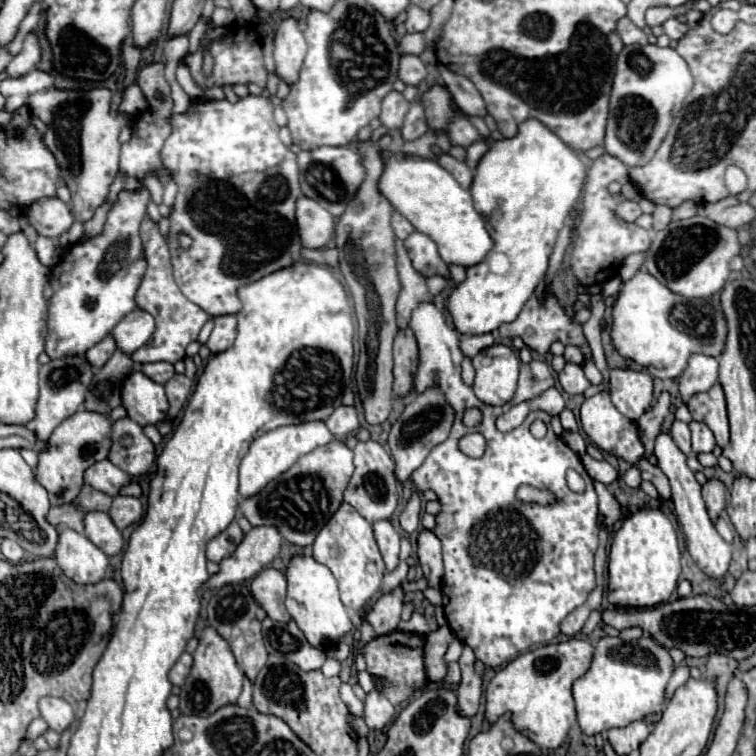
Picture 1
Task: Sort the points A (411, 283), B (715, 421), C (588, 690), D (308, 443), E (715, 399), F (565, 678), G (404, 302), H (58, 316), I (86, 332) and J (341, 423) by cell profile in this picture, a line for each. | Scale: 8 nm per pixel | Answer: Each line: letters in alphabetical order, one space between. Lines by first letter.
A G
B E
C
D
F
H I
J

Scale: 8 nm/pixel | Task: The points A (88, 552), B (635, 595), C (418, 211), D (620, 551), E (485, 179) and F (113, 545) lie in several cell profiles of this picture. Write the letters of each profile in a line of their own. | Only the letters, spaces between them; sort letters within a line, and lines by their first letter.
A
B D
C
E
F

